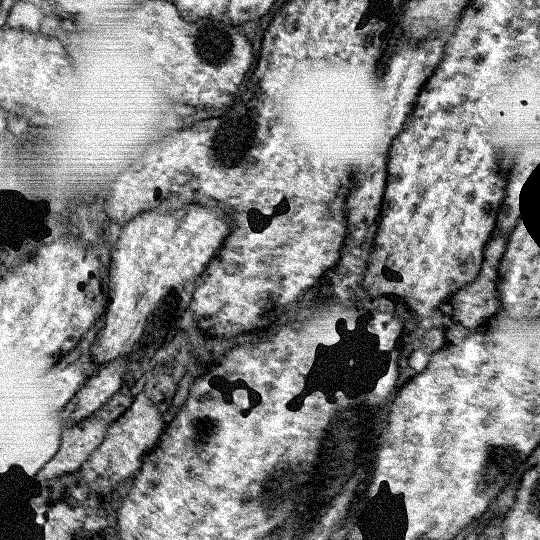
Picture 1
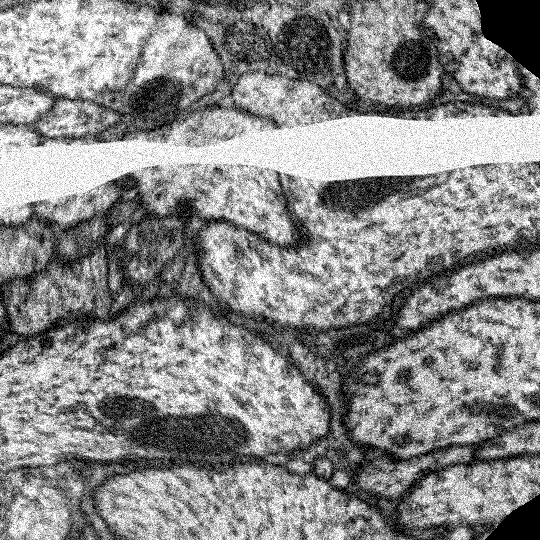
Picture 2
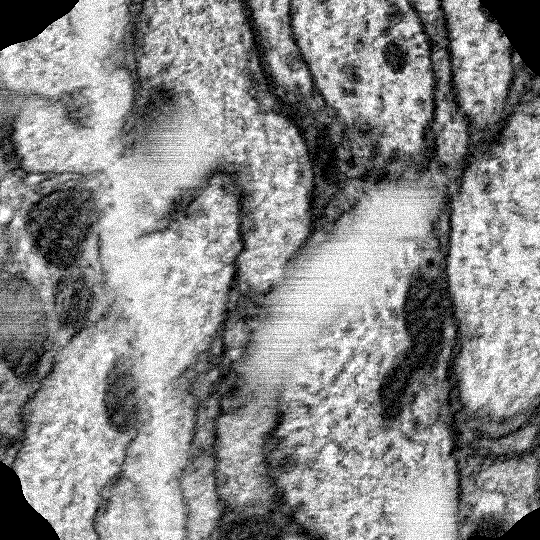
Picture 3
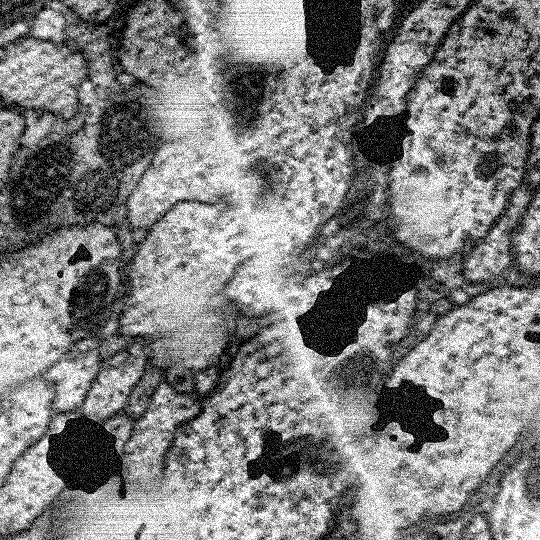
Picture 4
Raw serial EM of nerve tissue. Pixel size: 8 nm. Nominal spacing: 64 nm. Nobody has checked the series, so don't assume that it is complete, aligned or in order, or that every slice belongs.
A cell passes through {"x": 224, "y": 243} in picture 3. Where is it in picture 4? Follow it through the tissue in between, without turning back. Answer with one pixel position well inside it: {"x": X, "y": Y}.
{"x": 187, "y": 258}

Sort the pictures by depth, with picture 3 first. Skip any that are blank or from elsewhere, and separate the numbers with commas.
3, 4, 2, 1

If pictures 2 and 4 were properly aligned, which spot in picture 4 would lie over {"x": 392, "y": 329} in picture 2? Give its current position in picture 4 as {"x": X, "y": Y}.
{"x": 368, "y": 180}

